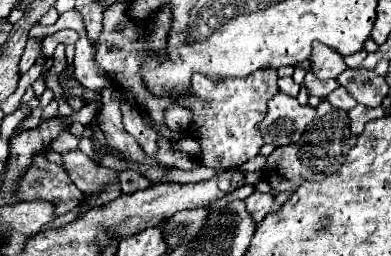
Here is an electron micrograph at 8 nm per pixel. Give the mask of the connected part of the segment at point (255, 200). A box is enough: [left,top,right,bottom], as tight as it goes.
[246,191,282,223]

